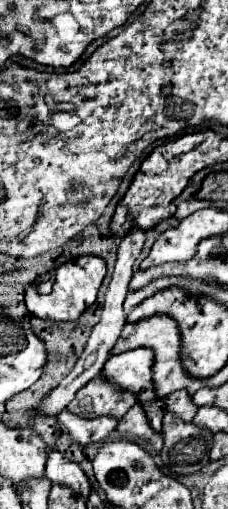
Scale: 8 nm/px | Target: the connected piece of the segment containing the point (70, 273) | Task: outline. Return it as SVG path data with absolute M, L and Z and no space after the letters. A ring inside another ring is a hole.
M77 256L59 268L55 268L51 274L45 274L41 278L53 278L53 290L47 296L41 296L35 292L35 286L25 288L25 304L29 312L43 320L77 320L85 308L89 308L99 292L99 286L105 278L105 262L99 256Z

